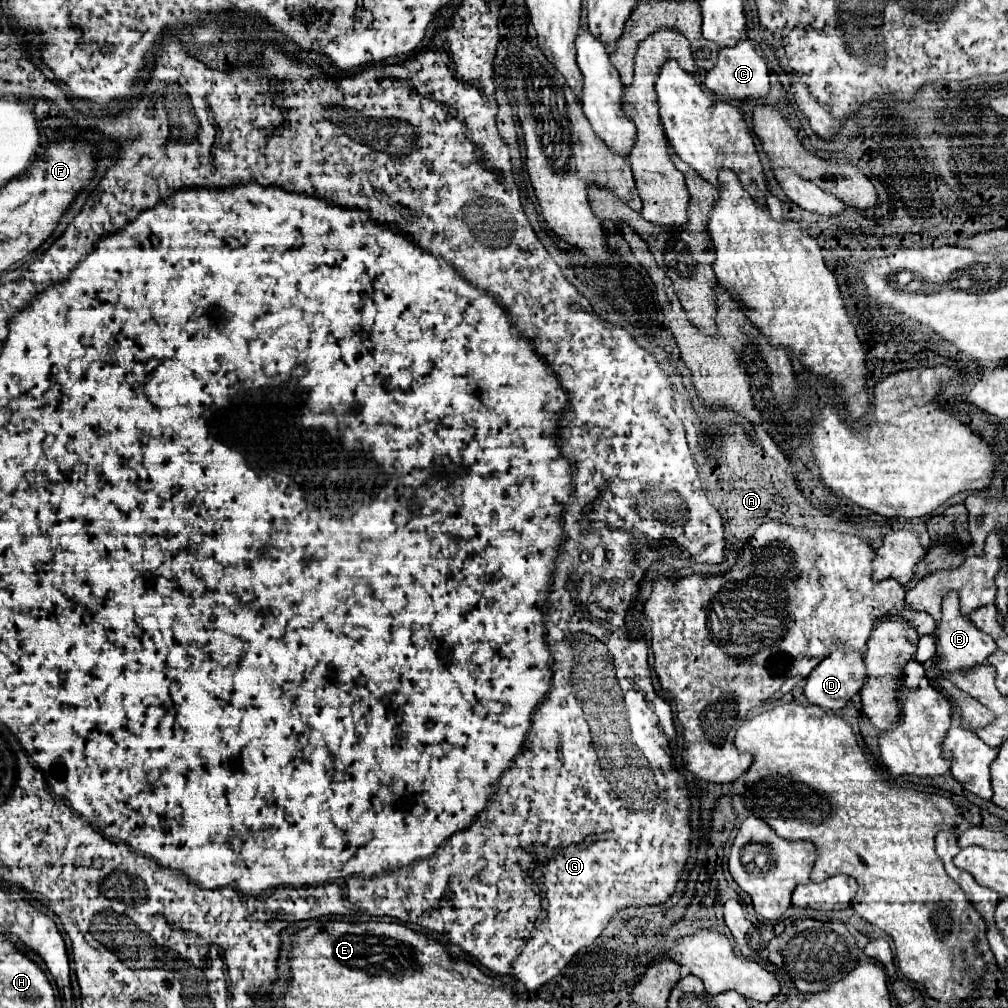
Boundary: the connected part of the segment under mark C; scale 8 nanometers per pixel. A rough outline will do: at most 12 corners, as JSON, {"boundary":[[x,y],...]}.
{"boundary":[[751,40],[719,50],[705,86],[729,100],[759,100],[769,70]]}

